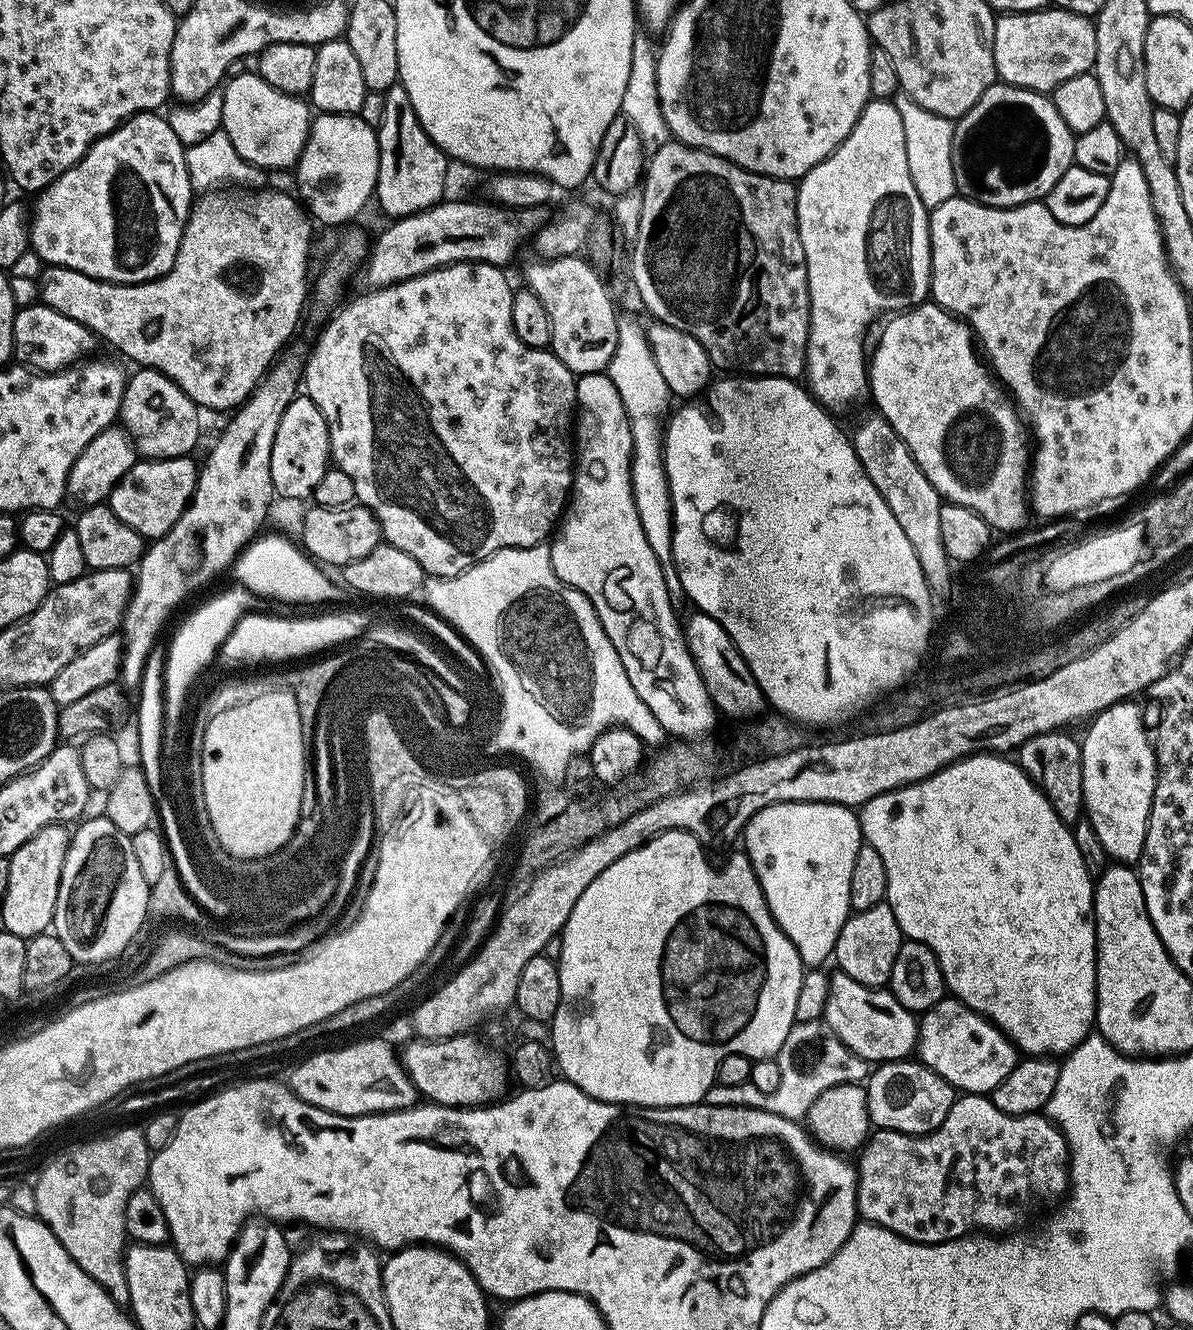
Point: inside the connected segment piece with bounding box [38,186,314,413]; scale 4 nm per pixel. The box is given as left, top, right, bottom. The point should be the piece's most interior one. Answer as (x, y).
(214, 324)

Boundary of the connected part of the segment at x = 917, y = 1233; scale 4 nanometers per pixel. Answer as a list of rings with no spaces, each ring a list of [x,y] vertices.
[[[971,1094],[961,1095],[950,1106],[950,1114],[946,1114],[946,1122],[938,1130],[928,1132],[925,1136],[907,1136],[894,1130],[881,1128],[873,1131],[859,1149],[858,1163],[856,1164],[856,1208],[859,1215],[867,1223],[877,1224],[894,1234],[898,1234],[907,1240],[913,1240],[919,1244],[941,1244],[951,1240],[960,1240],[963,1236],[973,1234],[1008,1234],[1019,1222],[1020,1216],[1016,1213],[1016,1200],[1024,1204],[1027,1200],[1056,1200],[1067,1193],[1070,1187],[1070,1161],[1068,1158],[1068,1142],[1060,1129],[1044,1114],[1033,1114],[1031,1116],[1011,1116],[998,1106],[987,1095],[973,1096]]]

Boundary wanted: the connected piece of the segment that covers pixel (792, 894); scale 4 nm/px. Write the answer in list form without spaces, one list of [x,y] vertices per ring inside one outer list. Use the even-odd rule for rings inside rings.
[[[806,802],[805,804],[775,804],[774,806],[766,806],[762,810],[758,810],[758,814],[754,814],[754,818],[750,818],[750,822],[742,833],[743,840],[743,851],[747,852],[748,861],[752,864],[754,874],[762,886],[762,894],[766,898],[770,914],[776,919],[776,924],[786,934],[786,938],[790,938],[790,942],[794,942],[802,962],[805,966],[824,966],[827,960],[829,963],[836,951],[838,934],[842,934],[842,926],[847,922],[852,912],[850,874],[854,871],[854,858],[857,856],[862,843],[859,815],[853,809],[847,808],[845,804],[815,804],[814,802]]]

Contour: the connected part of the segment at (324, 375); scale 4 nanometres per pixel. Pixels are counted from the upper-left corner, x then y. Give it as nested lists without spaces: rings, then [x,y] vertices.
[[[465,262],[462,264],[447,264],[441,268],[434,268],[429,272],[423,272],[420,276],[410,277],[408,280],[399,280],[396,284],[387,284],[384,288],[374,288],[365,291],[365,296],[356,296],[324,329],[312,348],[312,353],[307,353],[304,362],[304,374],[302,388],[308,397],[322,410],[322,418],[326,418],[326,426],[330,434],[330,460],[335,467],[342,469],[345,474],[350,474],[350,482],[354,482],[354,494],[356,500],[363,508],[368,508],[378,518],[380,523],[380,535],[387,543],[394,545],[405,554],[410,554],[418,566],[428,576],[457,576],[465,572],[470,566],[474,566],[479,560],[492,556],[495,552],[501,552],[504,548],[533,548],[536,544],[543,544],[551,537],[572,491],[572,474],[574,471],[574,409],[576,406],[576,376],[562,363],[548,348],[535,348],[525,346],[522,338],[514,334],[514,322],[510,322],[510,306],[512,305],[512,293],[514,284],[508,281],[505,269],[498,264],[482,264],[479,262]]]

